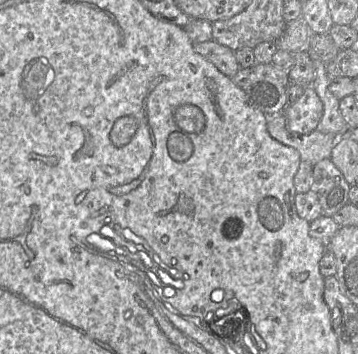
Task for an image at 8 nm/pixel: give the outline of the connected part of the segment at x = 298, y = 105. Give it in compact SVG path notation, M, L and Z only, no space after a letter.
M306 86L301 97L287 105L283 115L291 132L309 134L317 130L323 115L323 103L314 88Z

